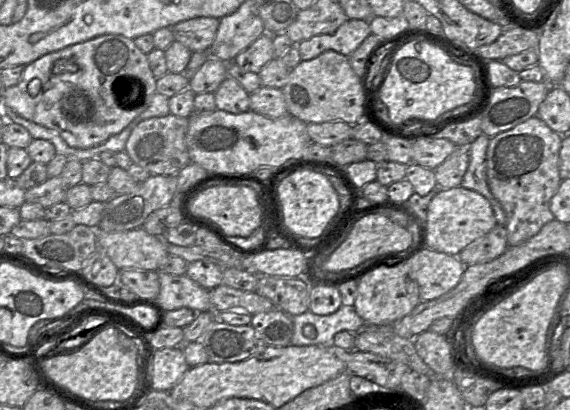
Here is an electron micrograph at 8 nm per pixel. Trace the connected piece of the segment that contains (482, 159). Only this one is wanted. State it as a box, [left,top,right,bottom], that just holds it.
[460,134,507,227]

